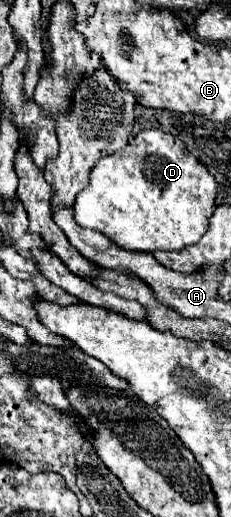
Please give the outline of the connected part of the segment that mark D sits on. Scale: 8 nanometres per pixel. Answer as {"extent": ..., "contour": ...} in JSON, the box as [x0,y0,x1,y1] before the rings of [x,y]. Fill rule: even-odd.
{"extent":[73,130,215,252],"contour":[[[141,130],[129,140],[123,152],[113,152],[111,156],[103,156],[103,160],[97,162],[91,172],[89,186],[77,196],[73,204],[73,212],[79,226],[105,234],[121,248],[137,252],[179,250],[187,244],[199,242],[199,238],[207,232],[209,218],[215,210],[215,194],[215,178],[199,160],[195,160],[195,156],[191,156],[191,152],[187,152],[179,138],[165,134],[163,130]]]}

